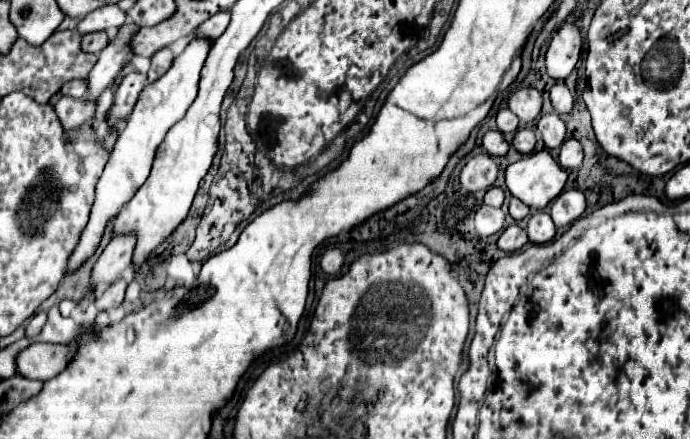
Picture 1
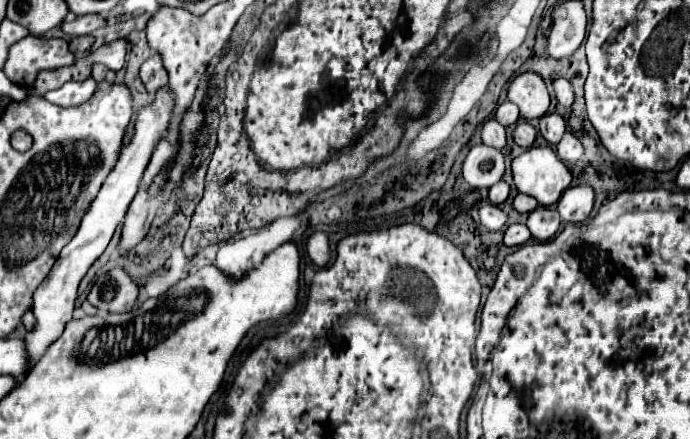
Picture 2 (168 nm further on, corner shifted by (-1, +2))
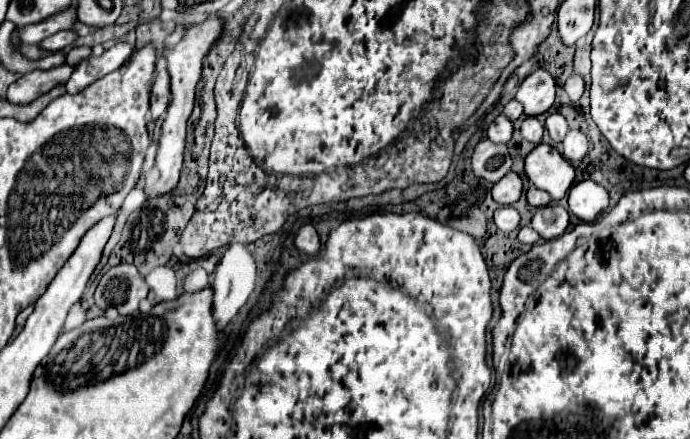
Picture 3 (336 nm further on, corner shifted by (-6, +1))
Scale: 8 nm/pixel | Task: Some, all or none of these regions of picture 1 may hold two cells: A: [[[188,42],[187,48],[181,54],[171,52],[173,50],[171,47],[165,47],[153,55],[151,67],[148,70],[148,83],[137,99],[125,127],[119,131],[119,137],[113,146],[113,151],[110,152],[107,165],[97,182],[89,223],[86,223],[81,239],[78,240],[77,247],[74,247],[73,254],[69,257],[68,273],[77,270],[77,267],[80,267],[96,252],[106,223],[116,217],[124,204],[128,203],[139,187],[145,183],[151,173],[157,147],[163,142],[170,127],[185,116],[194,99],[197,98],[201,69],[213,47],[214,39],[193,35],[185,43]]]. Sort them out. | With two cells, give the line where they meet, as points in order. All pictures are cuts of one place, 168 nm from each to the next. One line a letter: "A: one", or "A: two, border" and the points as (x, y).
A: two, border (176, 54), (168, 68), (159, 77), (148, 83)

